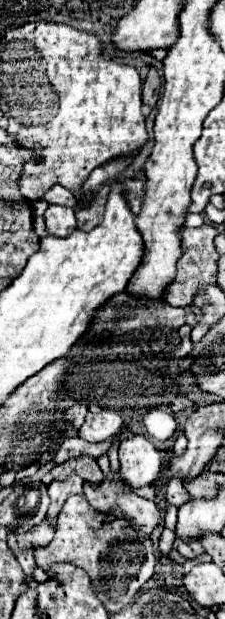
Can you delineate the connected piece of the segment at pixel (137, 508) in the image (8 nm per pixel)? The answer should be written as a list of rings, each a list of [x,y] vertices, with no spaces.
[[[111,471],[111,477],[105,477],[101,483],[85,481],[85,497],[97,511],[119,511],[123,517],[131,519],[133,527],[145,527],[143,531],[151,535],[153,527],[159,525],[159,509],[157,505],[135,493],[133,487],[125,485],[125,481],[117,471]]]

